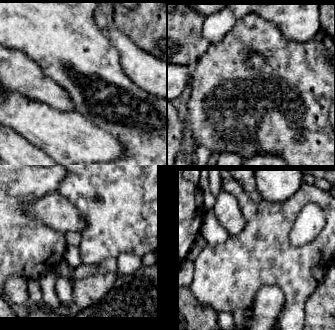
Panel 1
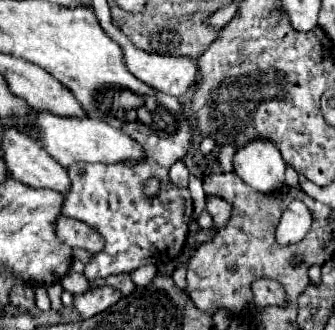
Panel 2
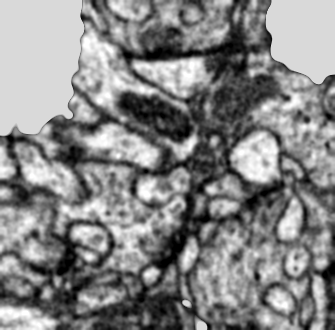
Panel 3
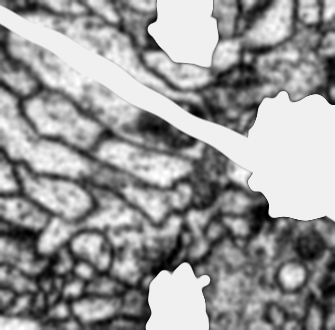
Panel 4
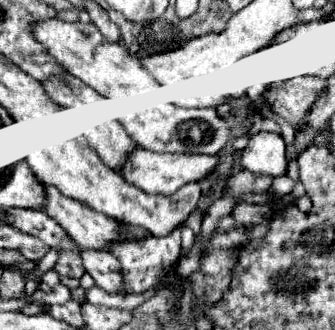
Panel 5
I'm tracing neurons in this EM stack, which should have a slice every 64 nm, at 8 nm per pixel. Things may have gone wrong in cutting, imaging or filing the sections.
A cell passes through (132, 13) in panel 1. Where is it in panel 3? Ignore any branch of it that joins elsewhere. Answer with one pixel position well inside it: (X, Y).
(161, 35)

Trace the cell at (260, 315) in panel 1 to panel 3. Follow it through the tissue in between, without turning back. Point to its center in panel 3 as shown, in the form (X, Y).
(278, 298)

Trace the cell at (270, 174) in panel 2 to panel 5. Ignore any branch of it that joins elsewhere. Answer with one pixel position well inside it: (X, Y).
(263, 156)

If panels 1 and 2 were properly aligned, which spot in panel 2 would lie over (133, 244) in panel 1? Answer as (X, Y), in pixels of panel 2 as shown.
(141, 256)

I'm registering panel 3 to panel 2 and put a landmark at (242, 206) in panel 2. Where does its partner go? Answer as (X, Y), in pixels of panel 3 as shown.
(240, 205)

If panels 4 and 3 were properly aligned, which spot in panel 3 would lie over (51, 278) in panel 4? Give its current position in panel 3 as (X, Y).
(58, 266)

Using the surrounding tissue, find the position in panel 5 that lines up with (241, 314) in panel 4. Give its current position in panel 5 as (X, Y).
(249, 311)

